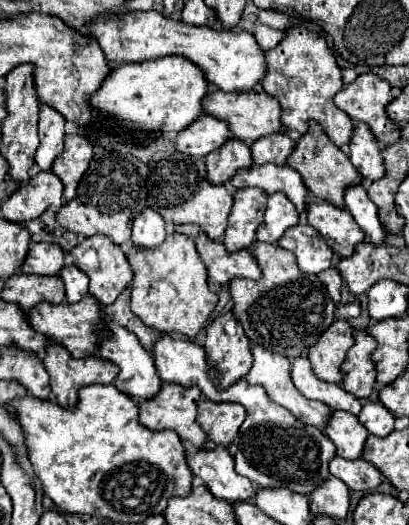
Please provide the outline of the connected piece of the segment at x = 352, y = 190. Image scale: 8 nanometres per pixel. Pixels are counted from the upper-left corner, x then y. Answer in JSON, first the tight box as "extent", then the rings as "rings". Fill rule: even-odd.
{"extent":[344,184,392,246],"rings":[[[362,184],[360,186],[350,186],[346,190],[344,202],[346,202],[346,210],[354,216],[356,224],[366,232],[366,236],[370,236],[370,242],[374,246],[382,246],[382,244],[388,242],[388,238],[392,234],[388,234],[388,230],[384,230],[384,226],[382,226],[382,222],[376,214],[376,206],[368,198],[366,188]]]}

